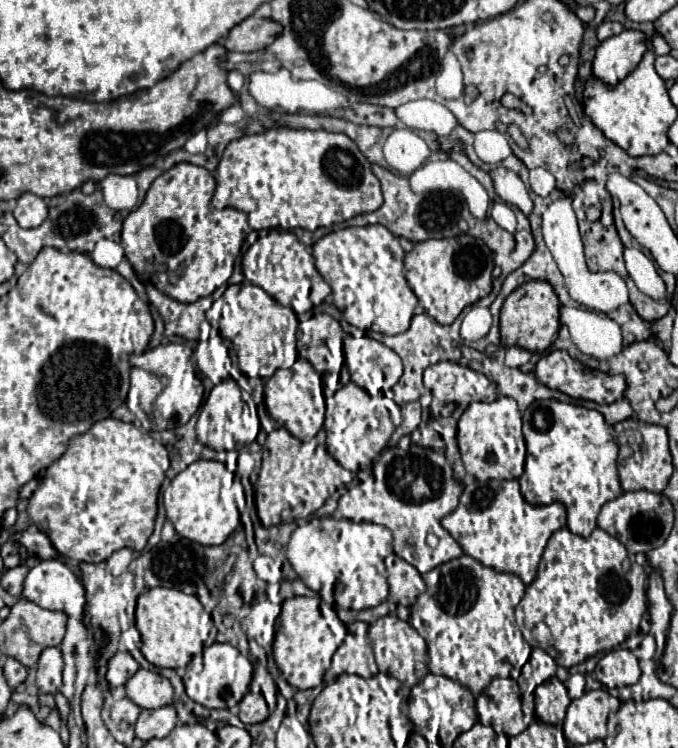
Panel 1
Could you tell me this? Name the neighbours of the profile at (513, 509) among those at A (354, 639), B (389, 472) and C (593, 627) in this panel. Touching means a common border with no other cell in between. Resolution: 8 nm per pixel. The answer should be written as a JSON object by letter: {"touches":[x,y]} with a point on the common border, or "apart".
{"A":"apart","B":{"touches":[450,513]},"C":{"touches":[542,554]}}

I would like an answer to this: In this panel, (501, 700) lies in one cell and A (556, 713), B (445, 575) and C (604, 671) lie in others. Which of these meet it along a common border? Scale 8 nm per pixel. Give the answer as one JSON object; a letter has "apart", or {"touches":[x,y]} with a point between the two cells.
{"A":{"touches":[534,709]},"B":{"touches":[491,681]},"C":"apart"}

